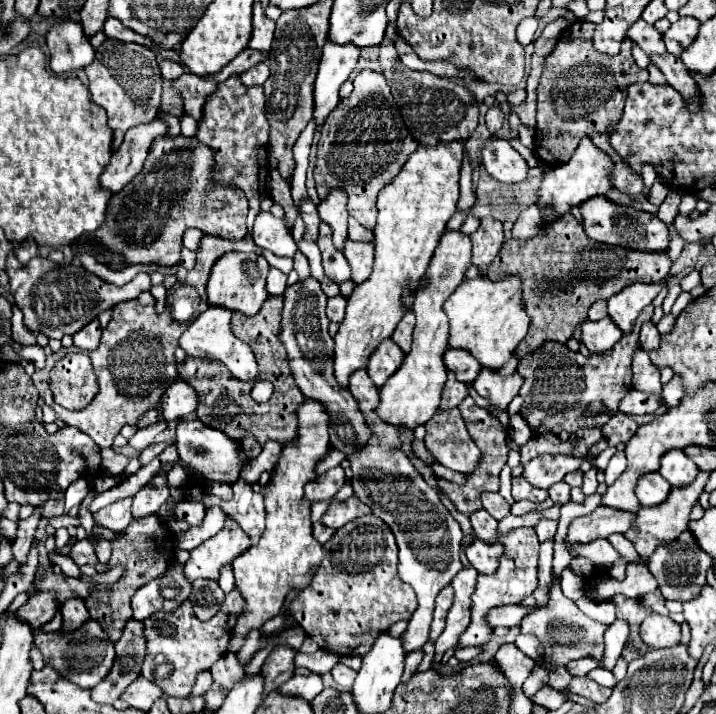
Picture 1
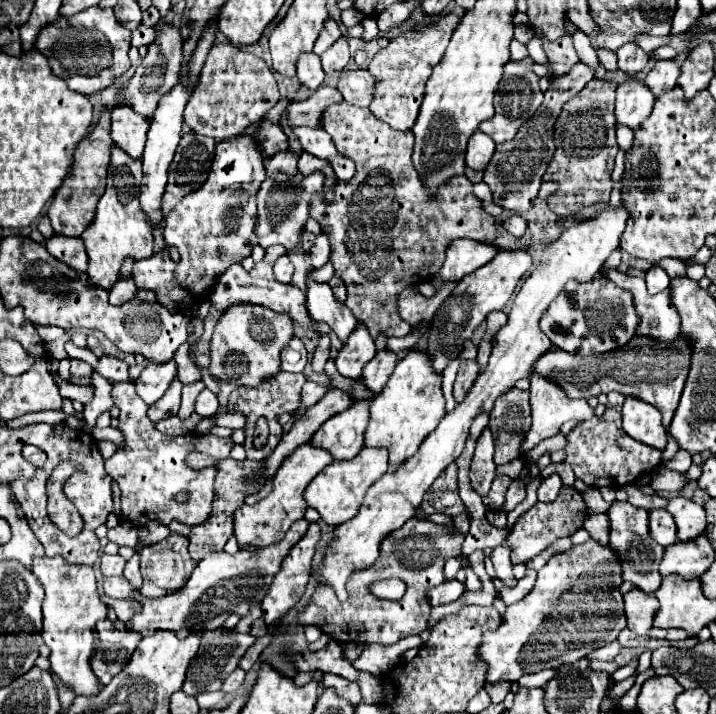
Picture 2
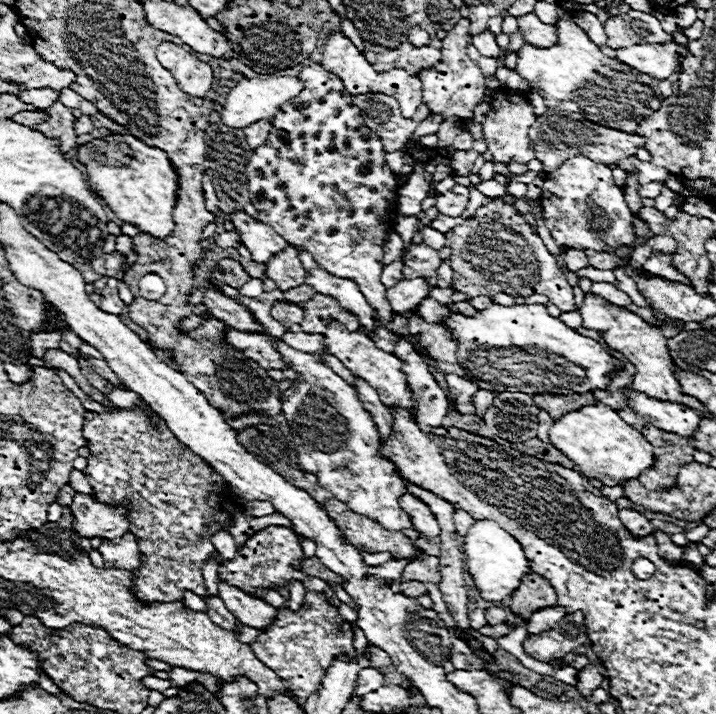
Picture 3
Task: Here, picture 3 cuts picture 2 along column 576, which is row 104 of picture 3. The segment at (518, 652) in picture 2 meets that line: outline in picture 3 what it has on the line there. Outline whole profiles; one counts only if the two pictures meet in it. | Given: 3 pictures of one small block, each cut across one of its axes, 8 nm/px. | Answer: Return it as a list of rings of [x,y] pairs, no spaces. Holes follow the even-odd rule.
[[[572,20],[556,22],[558,44],[550,48],[538,48],[524,44],[518,54],[516,72],[530,82],[534,90],[540,90],[544,104],[552,110],[578,112],[590,122],[600,126],[618,128],[622,132],[634,132],[636,126],[660,108],[662,100],[656,98],[654,90],[632,78],[644,78],[634,68],[622,64],[616,58],[604,56],[598,46],[594,46],[588,34],[576,26]]]

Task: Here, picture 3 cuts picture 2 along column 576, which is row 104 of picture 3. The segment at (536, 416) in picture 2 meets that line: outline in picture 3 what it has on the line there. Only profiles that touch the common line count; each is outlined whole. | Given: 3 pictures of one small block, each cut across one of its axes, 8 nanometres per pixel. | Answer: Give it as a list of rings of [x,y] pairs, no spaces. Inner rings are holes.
[[[340,28],[330,30],[324,44],[322,44],[322,66],[328,72],[334,72],[346,84],[346,90],[352,96],[362,94],[362,92],[382,92],[386,96],[392,96],[394,100],[398,100],[402,116],[406,116],[406,118],[412,118],[416,108],[422,104],[422,82],[416,76],[412,76],[404,70],[376,72],[372,68],[372,64],[366,62],[366,58],[360,54],[360,50],[344,36],[344,32]]]

